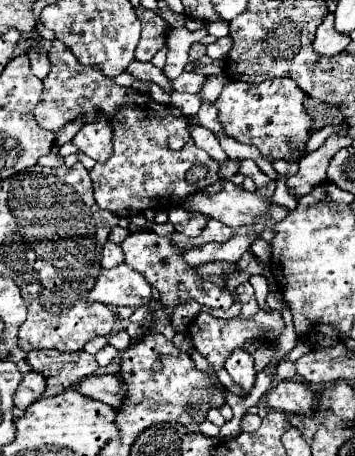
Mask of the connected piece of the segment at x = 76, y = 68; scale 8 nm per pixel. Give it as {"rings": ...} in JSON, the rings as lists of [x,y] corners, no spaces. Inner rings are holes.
{"rings":[[[54,41],[50,49],[50,73],[42,81],[44,89],[40,101],[34,109],[34,117],[42,129],[58,131],[68,121],[82,117],[84,123],[92,123],[98,117],[104,117],[114,127],[114,153],[106,163],[98,163],[92,171],[92,187],[96,205],[120,215],[132,217],[148,209],[168,209],[180,205],[188,193],[194,191],[194,185],[186,181],[186,173],[194,165],[204,165],[208,169],[206,177],[218,177],[218,163],[202,149],[190,141],[188,121],[182,117],[182,111],[170,105],[160,105],[150,99],[146,93],[132,91],[130,87],[118,87],[112,79],[104,77],[100,69],[88,69],[80,65],[74,53]],[[170,135],[182,135],[186,145],[180,151],[170,151],[166,139]]]}

